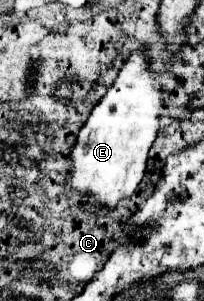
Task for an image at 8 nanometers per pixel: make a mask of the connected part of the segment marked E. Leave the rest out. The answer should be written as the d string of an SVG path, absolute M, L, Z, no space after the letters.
M132 55L120 69L116 83L94 107L78 133L70 153L72 165L66 183L72 191L80 193L86 203L118 209L124 199L136 192L146 173L148 151L156 139L160 123L158 115L162 109L162 93L154 85L156 79L146 67L148 61L144 57Z

